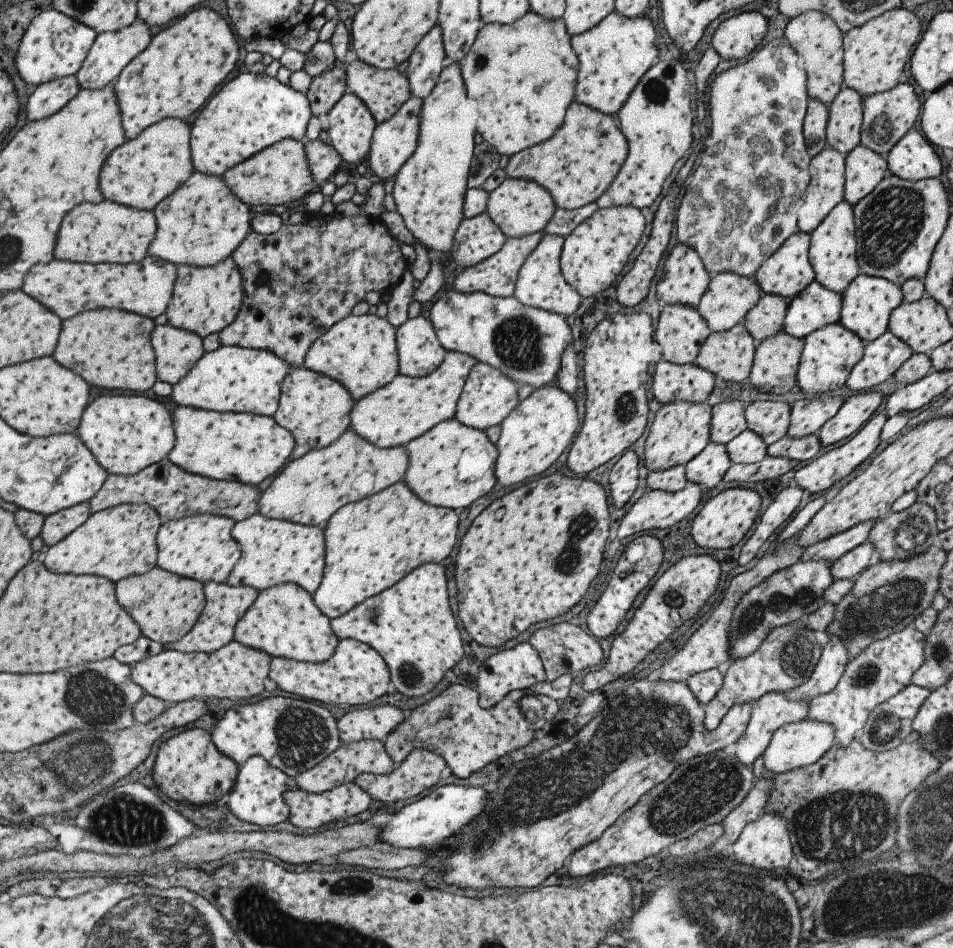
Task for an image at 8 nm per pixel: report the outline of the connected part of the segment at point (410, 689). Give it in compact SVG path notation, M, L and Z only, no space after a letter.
M426 563L413 570L410 574L407 574L404 578L401 578L394 586L389 589L383 590L377 595L371 596L361 602L358 606L355 606L352 610L349 610L346 614L340 615L335 619L331 619L331 627L335 632L335 635L341 639L356 639L360 642L369 644L372 648L376 649L385 660L388 665L391 674L391 690L397 690L404 696L424 696L427 692L430 692L439 682L444 678L444 672L452 669L453 666L462 658L464 654L464 641L461 635L461 625L458 624L455 619L455 613L451 609L449 603L449 590L446 585L446 568L440 563Z

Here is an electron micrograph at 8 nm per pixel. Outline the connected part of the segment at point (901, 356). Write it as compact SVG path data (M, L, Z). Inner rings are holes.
M889 330L881 334L874 342L865 345L864 356L857 362L848 375L845 384L854 390L854 392L862 392L862 390L872 390L874 386L882 384L891 376L895 376L895 372L908 360L915 352L908 346L907 342L900 340L894 336Z

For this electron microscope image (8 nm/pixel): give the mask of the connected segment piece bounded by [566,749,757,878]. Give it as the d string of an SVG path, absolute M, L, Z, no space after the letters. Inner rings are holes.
M723 749L683 762L672 771L672 774L664 782L651 788L626 813L622 813L617 821L603 832L600 838L579 848L570 856L566 864L570 876L586 878L590 874L602 872L608 866L636 864L636 862L640 862L640 860L644 860L644 858L653 854L658 854L658 852L664 853L665 849L673 842L688 838L705 826L722 823L728 814L746 798L756 777L757 775L754 774L752 768L740 762L735 754L728 755Z

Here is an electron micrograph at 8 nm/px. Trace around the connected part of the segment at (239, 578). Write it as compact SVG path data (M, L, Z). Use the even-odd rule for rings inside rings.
M259 512L238 521L231 530L241 548L241 557L227 578L232 586L248 585L259 591L292 583L313 595L325 569L325 532L321 525L302 525L282 519L270 519Z

